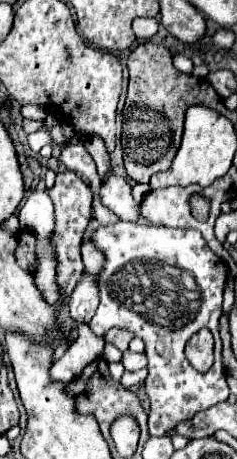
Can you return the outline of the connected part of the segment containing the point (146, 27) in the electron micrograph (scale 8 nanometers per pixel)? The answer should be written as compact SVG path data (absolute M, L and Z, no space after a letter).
M135 18L133 20L133 30L135 30L137 40L153 38L157 34L157 28L159 28L159 22L155 18Z

